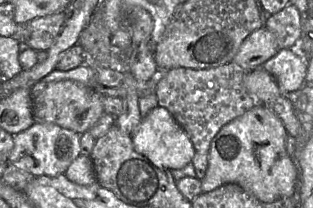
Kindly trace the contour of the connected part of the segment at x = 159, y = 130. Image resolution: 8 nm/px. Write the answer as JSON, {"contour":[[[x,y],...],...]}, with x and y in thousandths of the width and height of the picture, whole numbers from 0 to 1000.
{"contour":[[[511,510],[492,519],[450,577],[422,644],[422,688],[438,736],[466,755],[511,813],[578,813],[613,779],[626,740],[617,688],[594,630],[534,524]]]}

